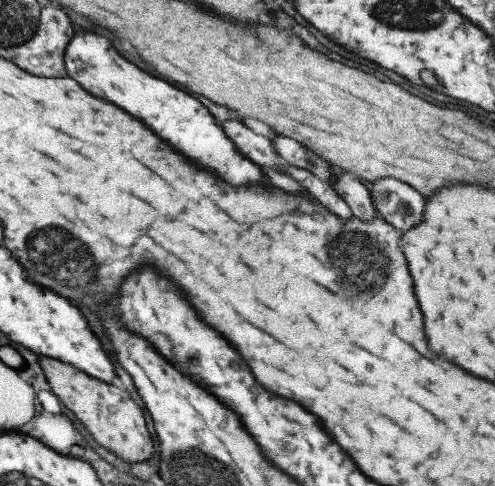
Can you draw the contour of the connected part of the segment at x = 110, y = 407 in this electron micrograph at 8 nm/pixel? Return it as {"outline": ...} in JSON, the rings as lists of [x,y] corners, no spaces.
{"outline":[[[42,355],[38,356],[38,361],[51,390],[60,397],[98,444],[114,452],[128,464],[141,463],[152,456],[154,440],[146,428],[148,420],[140,404],[126,390],[120,390],[60,359]]]}

